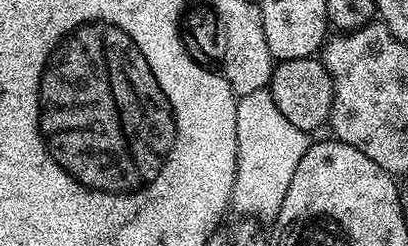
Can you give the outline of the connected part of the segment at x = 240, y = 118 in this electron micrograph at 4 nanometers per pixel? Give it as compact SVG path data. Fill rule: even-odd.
M267 89L238 98L235 133L237 176L233 186L232 210L237 210L236 214L241 217L272 220L283 205L283 197L287 197L287 185L291 185L291 177L295 177L295 168L299 166L299 161L303 161L303 153L307 153L310 136L295 129L295 125L279 113Z

